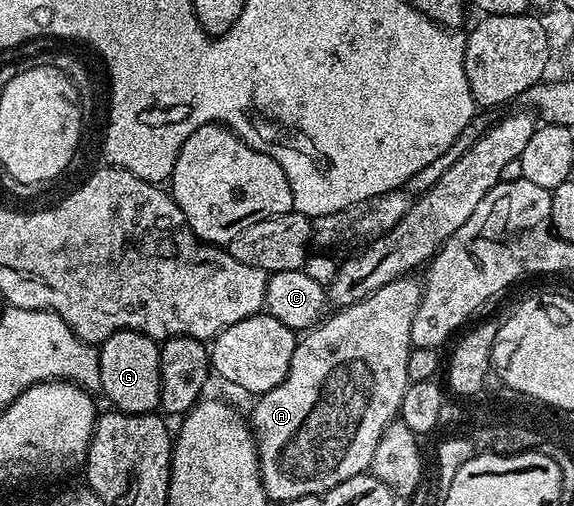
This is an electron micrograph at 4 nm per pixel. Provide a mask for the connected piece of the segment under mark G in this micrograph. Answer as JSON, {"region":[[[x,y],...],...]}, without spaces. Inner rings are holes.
{"region":[[[121,330],[97,347],[100,360],[100,394],[110,401],[109,405],[124,414],[148,414],[159,409],[160,400],[160,360],[158,359],[159,343],[135,330]]]}

